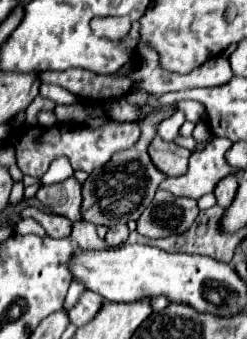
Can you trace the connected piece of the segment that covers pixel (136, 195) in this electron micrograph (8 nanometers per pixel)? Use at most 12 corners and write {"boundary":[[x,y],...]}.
{"boundary":[[157,126],[115,154],[83,184],[83,220],[127,224],[151,204],[167,178],[147,154]]}

